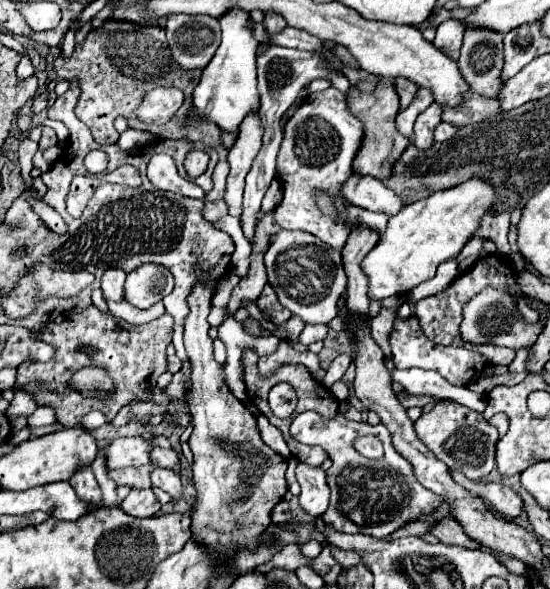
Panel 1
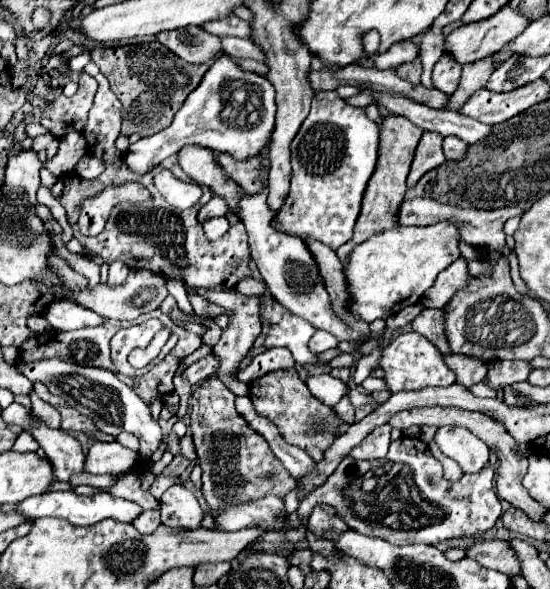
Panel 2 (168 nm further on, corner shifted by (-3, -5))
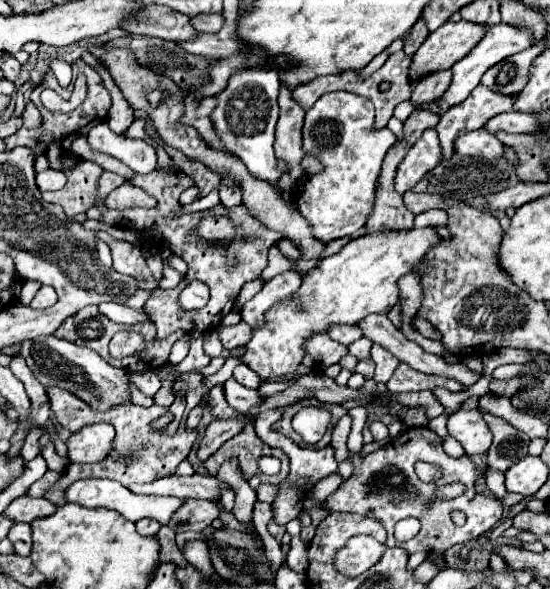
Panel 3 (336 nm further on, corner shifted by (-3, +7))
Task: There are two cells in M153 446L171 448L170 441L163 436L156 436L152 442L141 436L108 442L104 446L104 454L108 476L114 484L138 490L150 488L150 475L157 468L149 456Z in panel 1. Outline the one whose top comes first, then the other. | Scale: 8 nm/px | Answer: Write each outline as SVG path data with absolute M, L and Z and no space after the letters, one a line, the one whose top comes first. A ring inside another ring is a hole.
M141 436L113 439L104 446L107 469L147 465L151 462L149 452L152 451L153 446L171 448L170 441L163 436L156 436L152 442L148 442Z
M153 462L139 467L125 467L121 469L108 470L108 476L114 484L131 487L133 489L148 489L151 487L150 475L157 466Z

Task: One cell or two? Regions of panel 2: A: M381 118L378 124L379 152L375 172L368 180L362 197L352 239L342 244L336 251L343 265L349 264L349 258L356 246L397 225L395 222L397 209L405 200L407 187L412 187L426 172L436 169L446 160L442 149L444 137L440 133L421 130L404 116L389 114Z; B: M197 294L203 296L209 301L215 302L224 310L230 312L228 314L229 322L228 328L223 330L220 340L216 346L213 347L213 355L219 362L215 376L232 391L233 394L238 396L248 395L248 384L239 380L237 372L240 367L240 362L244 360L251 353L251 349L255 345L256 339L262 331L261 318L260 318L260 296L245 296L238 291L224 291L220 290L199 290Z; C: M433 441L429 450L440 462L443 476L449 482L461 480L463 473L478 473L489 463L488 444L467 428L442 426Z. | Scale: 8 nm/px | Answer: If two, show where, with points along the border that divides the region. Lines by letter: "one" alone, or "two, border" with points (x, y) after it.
A: two, border (424, 131), (414, 150), (406, 179), (407, 186)
B: one
C: two, border (434, 441), (439, 449), (450, 457), (463, 472)

